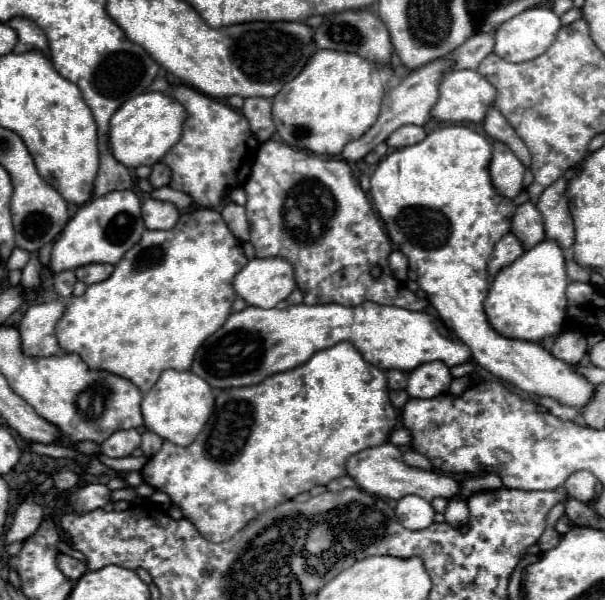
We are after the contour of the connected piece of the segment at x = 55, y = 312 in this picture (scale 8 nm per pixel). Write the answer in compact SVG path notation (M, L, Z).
M57 300L29 306L17 324L25 356L55 356L61 352L55 338L55 324L63 312L65 306Z

